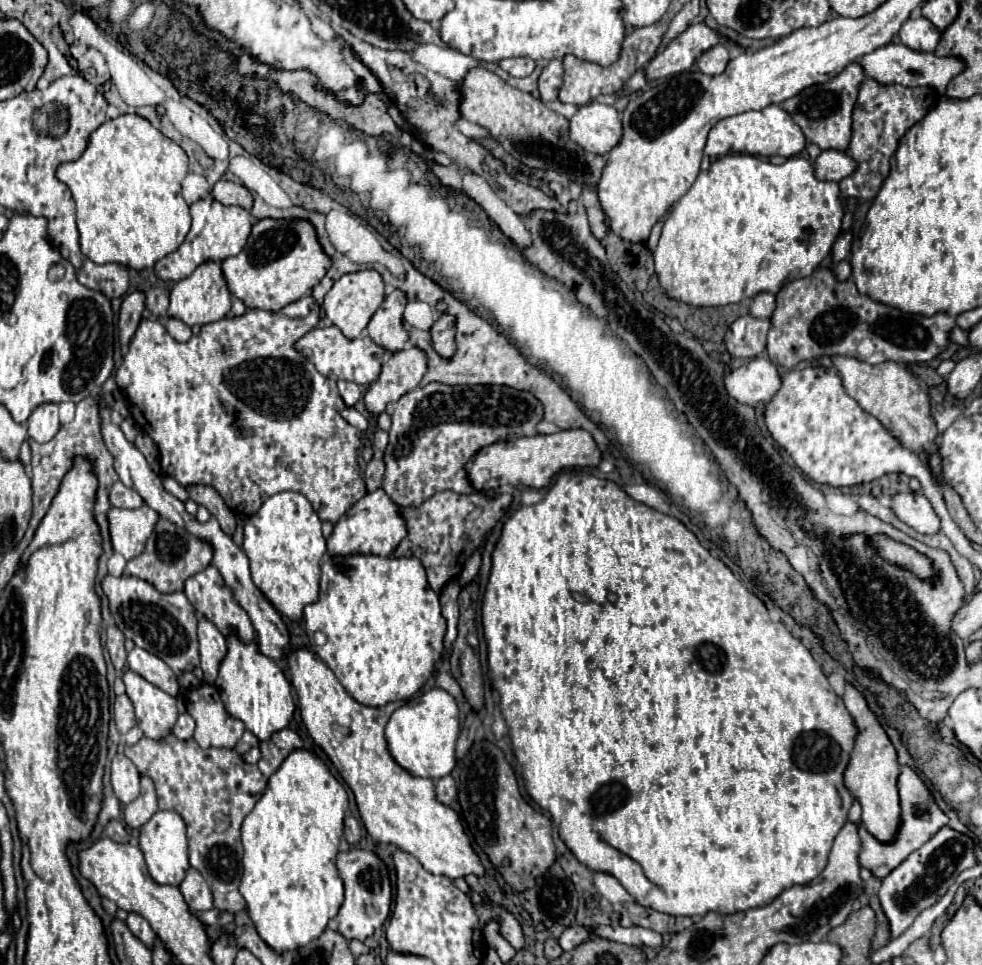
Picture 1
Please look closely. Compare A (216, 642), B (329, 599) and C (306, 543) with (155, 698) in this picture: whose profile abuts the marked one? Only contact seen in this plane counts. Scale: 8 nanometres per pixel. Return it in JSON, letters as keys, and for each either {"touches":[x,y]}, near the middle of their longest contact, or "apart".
{"A":"apart","B":"apart","C":"apart"}

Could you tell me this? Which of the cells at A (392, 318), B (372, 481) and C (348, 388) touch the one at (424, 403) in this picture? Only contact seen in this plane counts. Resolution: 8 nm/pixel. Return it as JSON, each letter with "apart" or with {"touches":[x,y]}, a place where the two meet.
{"A":"apart","B":{"touches":[384,472]},"C":"apart"}

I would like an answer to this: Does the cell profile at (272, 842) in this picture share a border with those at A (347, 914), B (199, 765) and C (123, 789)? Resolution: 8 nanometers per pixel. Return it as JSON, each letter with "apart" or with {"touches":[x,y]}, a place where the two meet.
{"A":{"touches":[342,884]},"B":{"touches":[243,820]},"C":"apart"}

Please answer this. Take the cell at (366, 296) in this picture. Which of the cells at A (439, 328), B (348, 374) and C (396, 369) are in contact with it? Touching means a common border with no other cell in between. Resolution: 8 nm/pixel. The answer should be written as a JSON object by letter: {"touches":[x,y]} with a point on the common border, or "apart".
{"A":"apart","B":{"touches":[343,332]},"C":"apart"}

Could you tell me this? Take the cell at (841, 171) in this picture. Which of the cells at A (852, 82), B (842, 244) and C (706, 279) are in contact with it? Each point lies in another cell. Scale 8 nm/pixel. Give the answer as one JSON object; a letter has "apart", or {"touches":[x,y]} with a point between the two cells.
{"A":{"touches":[834,149]},"B":"apart","C":{"touches":[821,179]}}

